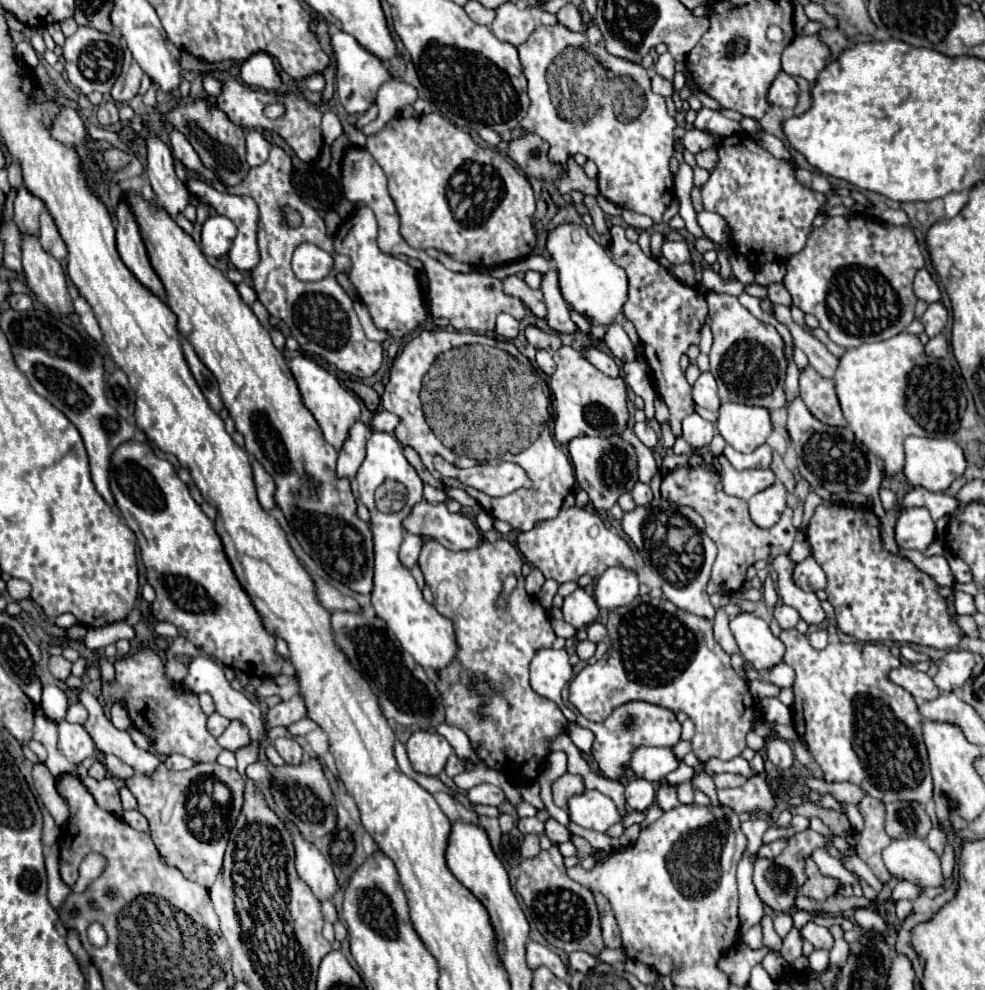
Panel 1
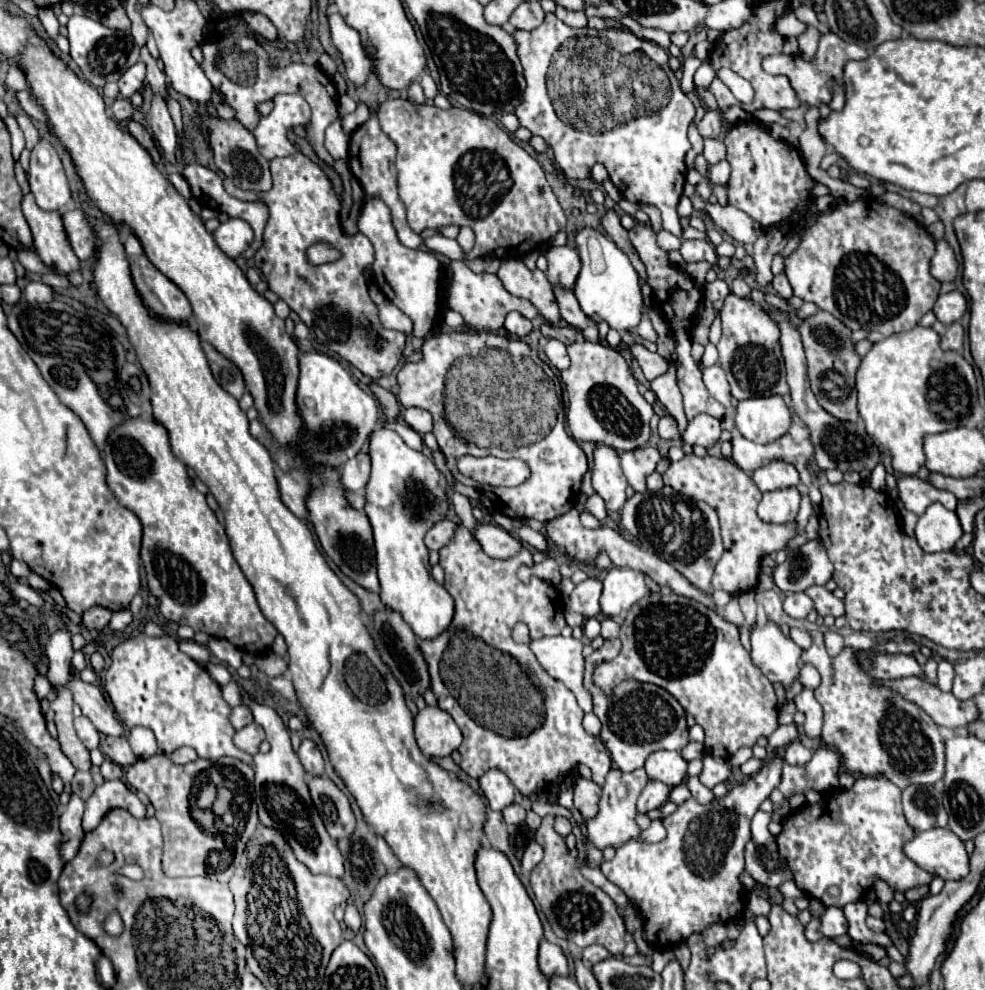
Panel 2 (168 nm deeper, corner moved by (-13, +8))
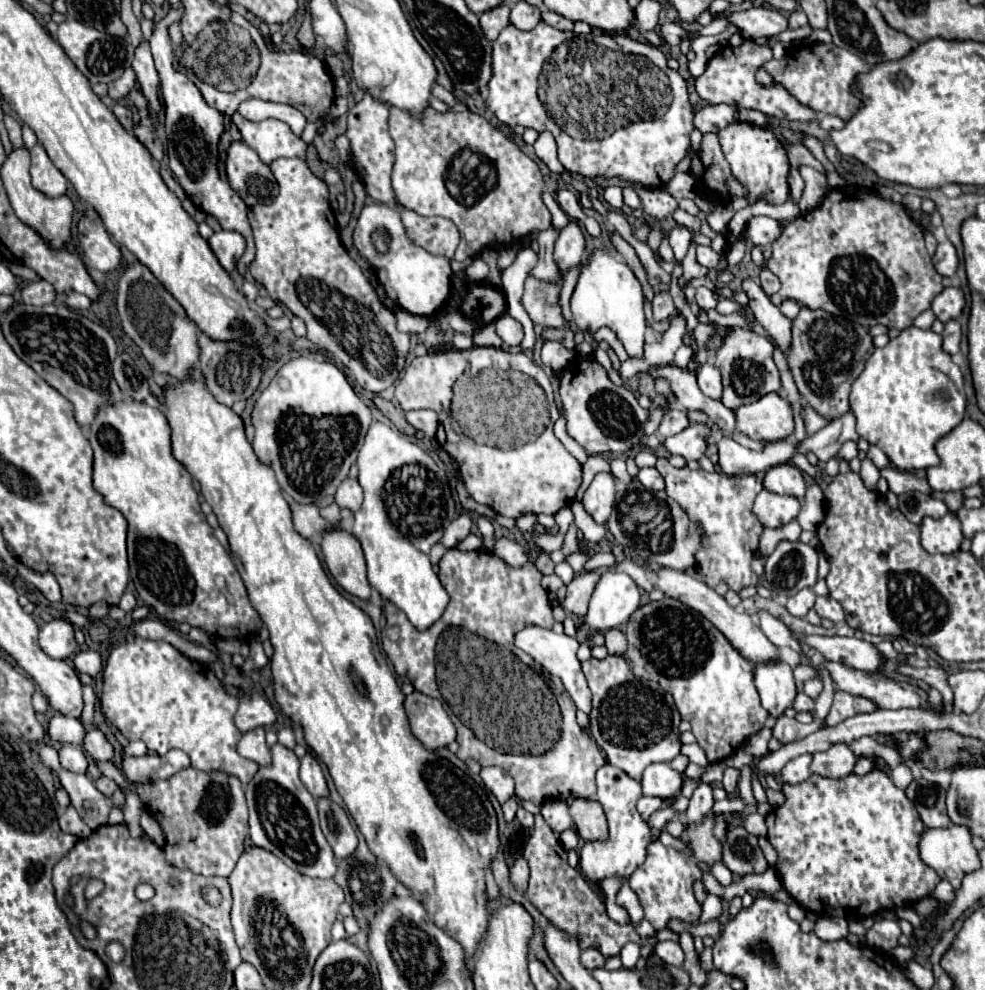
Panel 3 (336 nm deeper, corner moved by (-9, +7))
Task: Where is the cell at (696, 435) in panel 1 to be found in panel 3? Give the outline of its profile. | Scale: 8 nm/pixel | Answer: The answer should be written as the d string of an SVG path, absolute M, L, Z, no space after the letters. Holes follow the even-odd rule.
M690 423L682 433L664 439L664 445L672 455L682 455L684 459L700 459L706 453L706 437L710 433L712 431L706 423Z

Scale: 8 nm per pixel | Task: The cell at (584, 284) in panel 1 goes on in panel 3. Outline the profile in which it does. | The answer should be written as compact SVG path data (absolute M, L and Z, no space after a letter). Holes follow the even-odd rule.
M594 249L588 263L580 267L580 277L570 299L574 323L578 325L578 329L594 333L600 327L608 327L624 343L630 357L642 357L644 331L646 331L642 303L644 303L642 287L632 269L610 251Z

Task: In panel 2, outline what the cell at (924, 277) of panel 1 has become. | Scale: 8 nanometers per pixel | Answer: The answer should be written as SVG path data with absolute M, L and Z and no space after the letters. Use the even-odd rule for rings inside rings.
M946 240L936 242L936 254L932 256L932 276L940 282L952 282L958 274L958 262L954 256L954 250Z

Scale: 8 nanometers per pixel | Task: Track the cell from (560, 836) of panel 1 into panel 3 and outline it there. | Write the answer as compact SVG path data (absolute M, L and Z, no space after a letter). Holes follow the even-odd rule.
M560 799L546 801L542 805L542 817L556 833L562 833L562 831L572 827L572 817L570 817L570 811L568 811L568 805Z

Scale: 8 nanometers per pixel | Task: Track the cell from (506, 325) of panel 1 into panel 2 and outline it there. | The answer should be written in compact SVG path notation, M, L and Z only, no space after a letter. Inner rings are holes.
M510 312L506 316L506 322L504 322L504 330L508 334L514 334L518 338L524 338L532 332L532 322L528 318L524 318L520 312Z

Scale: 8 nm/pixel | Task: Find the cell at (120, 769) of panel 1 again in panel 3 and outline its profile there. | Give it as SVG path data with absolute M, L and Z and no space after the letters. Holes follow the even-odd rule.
M90 729L86 733L82 749L96 761L112 761L116 755L116 747L108 741L108 737L100 729Z

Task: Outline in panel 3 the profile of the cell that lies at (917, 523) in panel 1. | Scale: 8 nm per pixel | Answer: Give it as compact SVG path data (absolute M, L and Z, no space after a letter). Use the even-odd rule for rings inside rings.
M948 513L942 519L924 517L920 523L920 543L928 553L954 553L960 549L964 535L956 513Z

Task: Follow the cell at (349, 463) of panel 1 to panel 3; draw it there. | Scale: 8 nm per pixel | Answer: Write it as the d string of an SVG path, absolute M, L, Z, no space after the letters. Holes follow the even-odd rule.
M346 477L342 485L336 489L338 507L348 507L350 511L358 511L362 505L362 489L354 477Z

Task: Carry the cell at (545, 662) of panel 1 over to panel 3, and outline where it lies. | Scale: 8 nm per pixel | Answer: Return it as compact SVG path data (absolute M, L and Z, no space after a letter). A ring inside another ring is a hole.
M526 627L526 629L516 633L516 647L526 651L536 663L540 663L544 667L544 671L560 677L566 691L570 693L572 701L576 703L576 707L580 711L584 711L584 713L590 713L590 709L592 709L592 693L590 693L588 683L584 679L584 673L580 669L580 661L576 657L576 651L578 651L580 643L574 637L568 637L564 633L558 635L558 633L550 631L550 629L542 629L542 627Z

